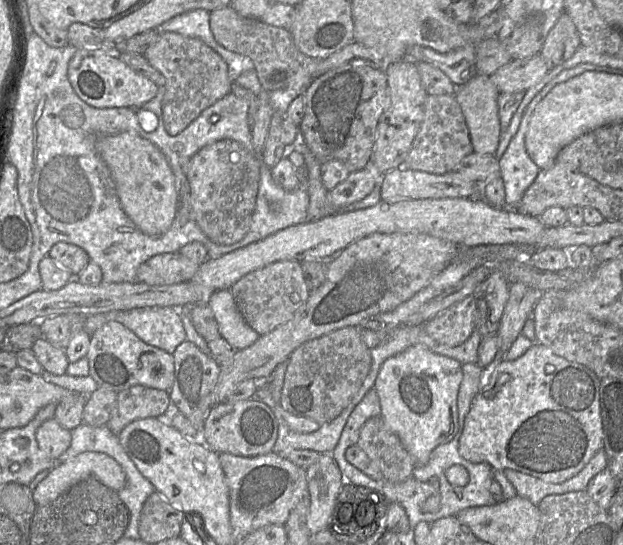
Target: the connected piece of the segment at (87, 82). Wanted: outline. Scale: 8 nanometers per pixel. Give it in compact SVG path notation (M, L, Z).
M111 45L100 48L78 49L69 62L69 81L81 100L95 108L140 107L153 99L158 86L140 73L125 64L119 55L111 50Z

